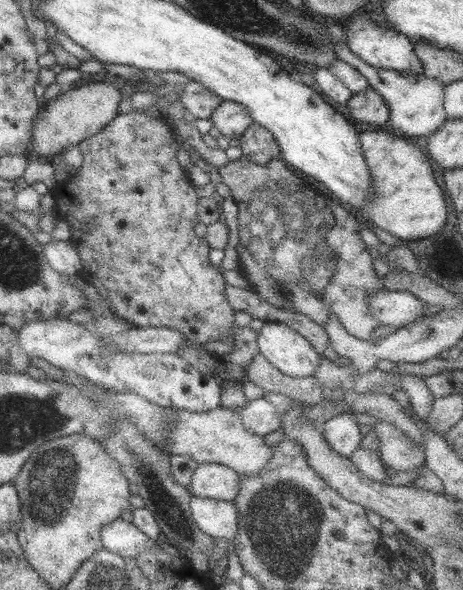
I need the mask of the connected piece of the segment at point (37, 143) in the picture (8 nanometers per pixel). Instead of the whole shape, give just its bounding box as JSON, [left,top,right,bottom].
[30,82,122,157]

